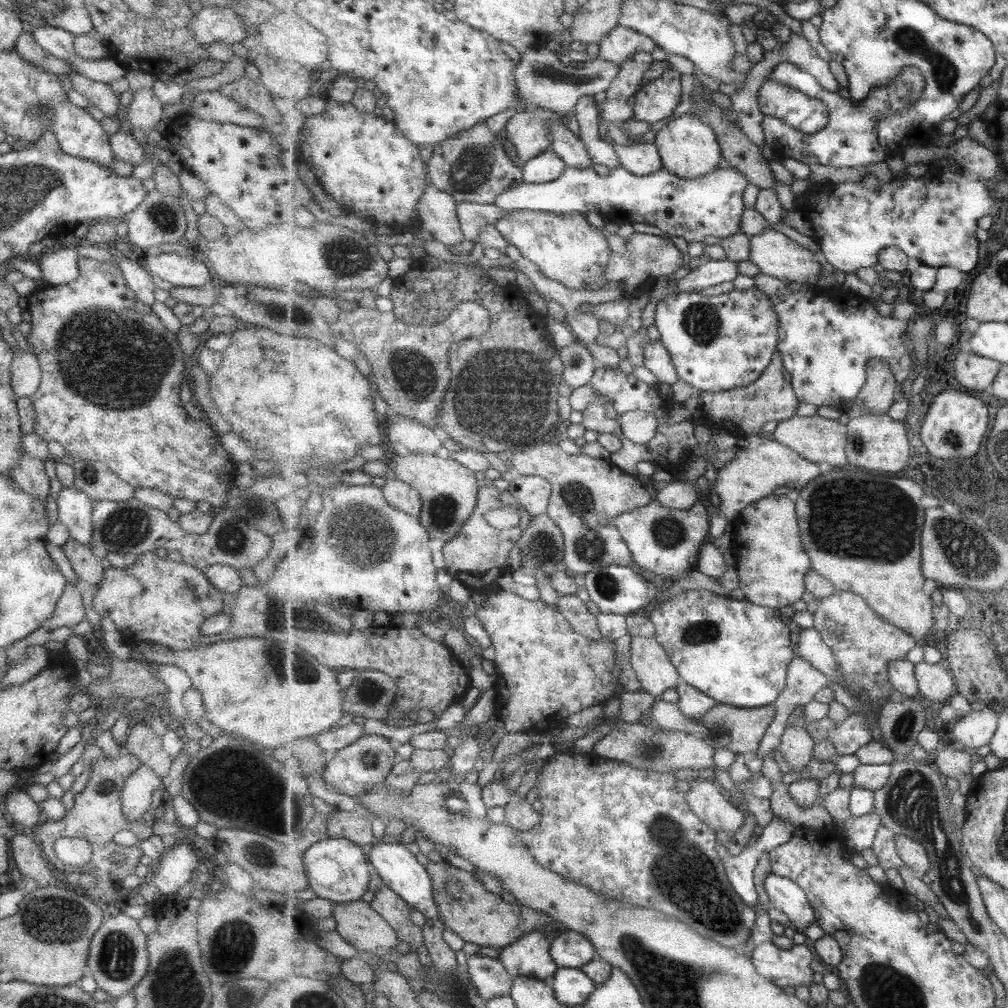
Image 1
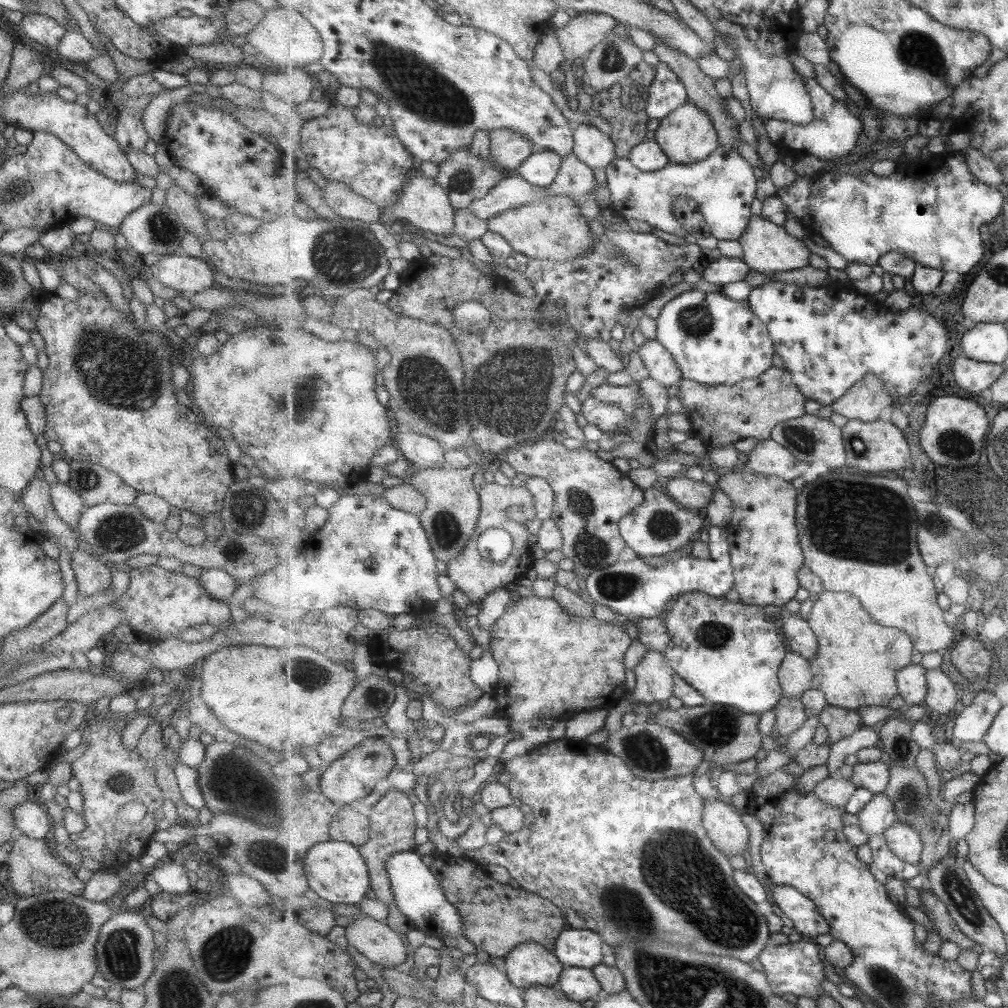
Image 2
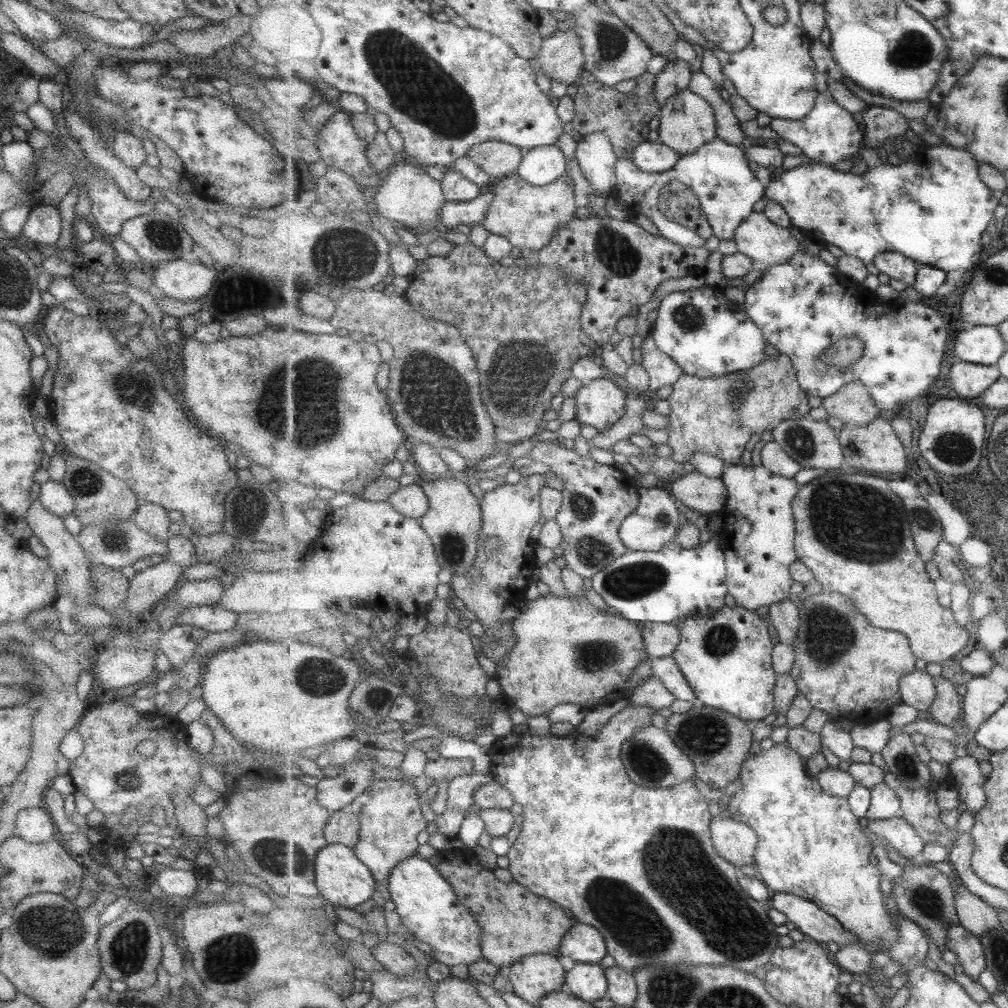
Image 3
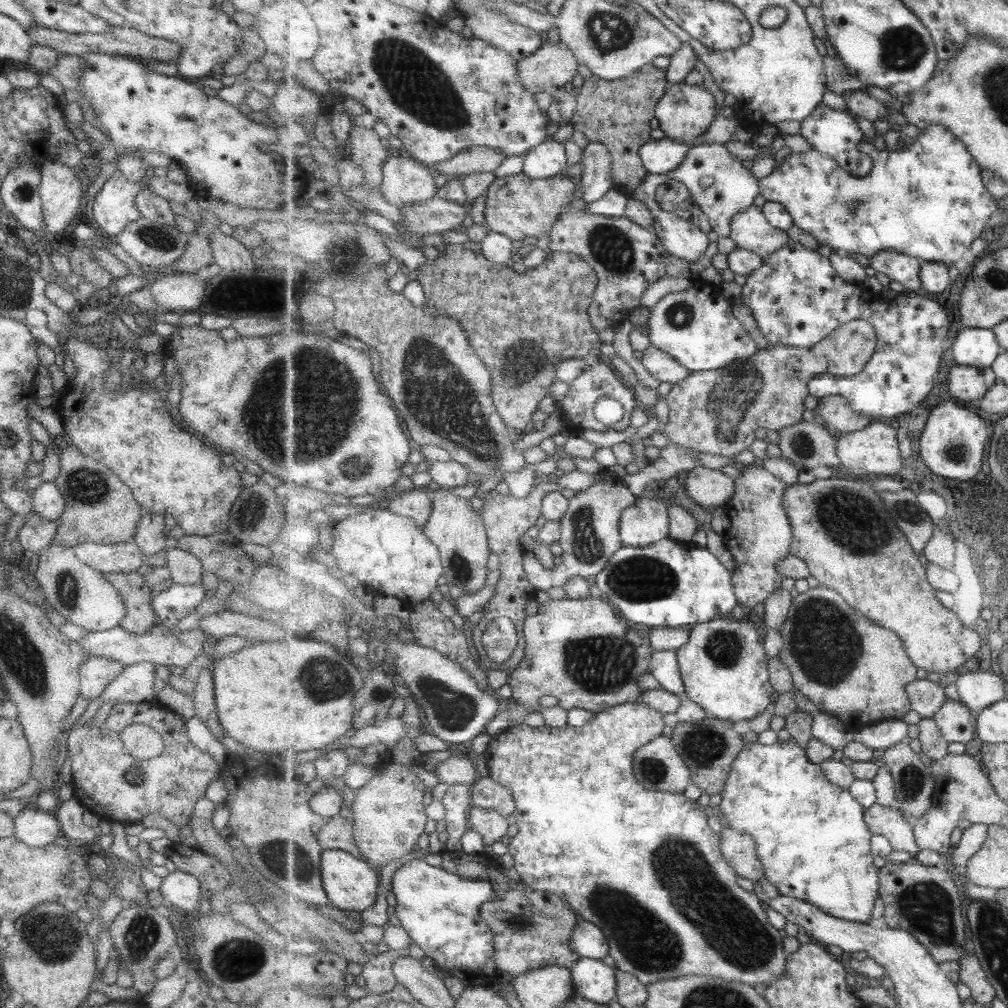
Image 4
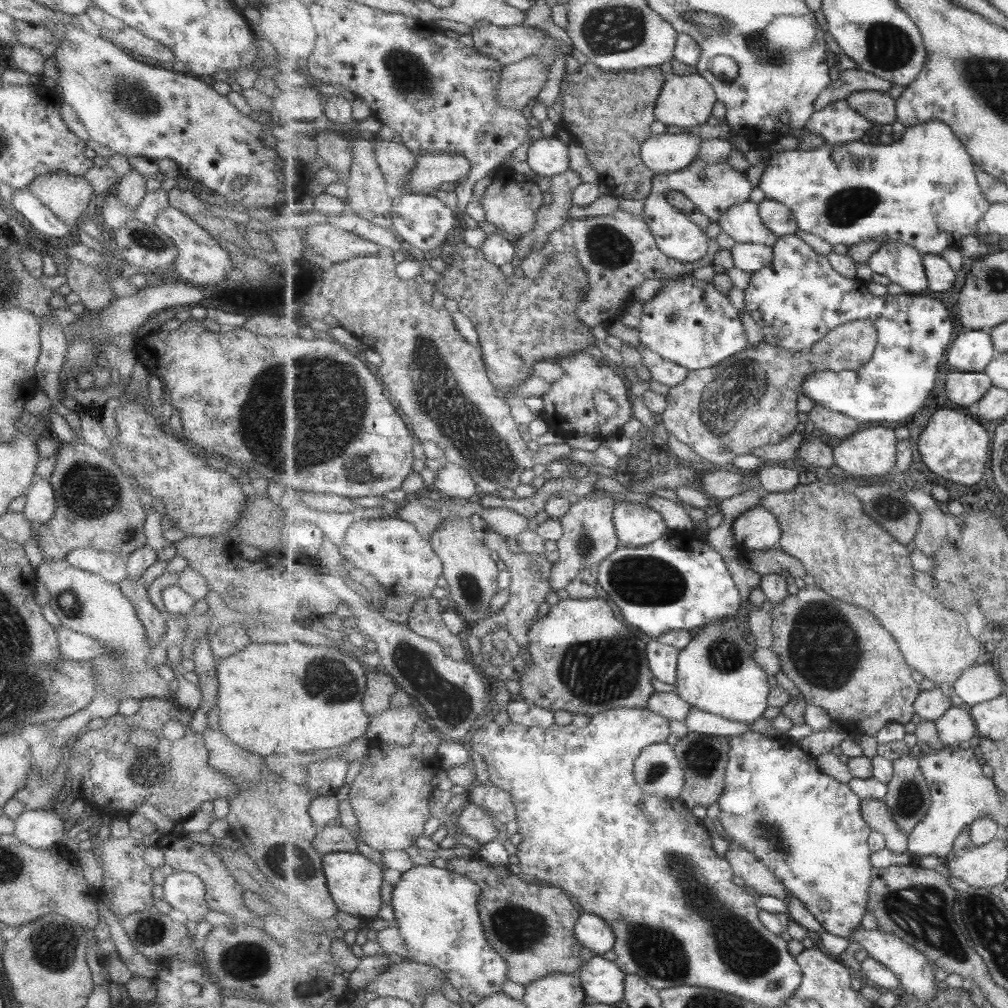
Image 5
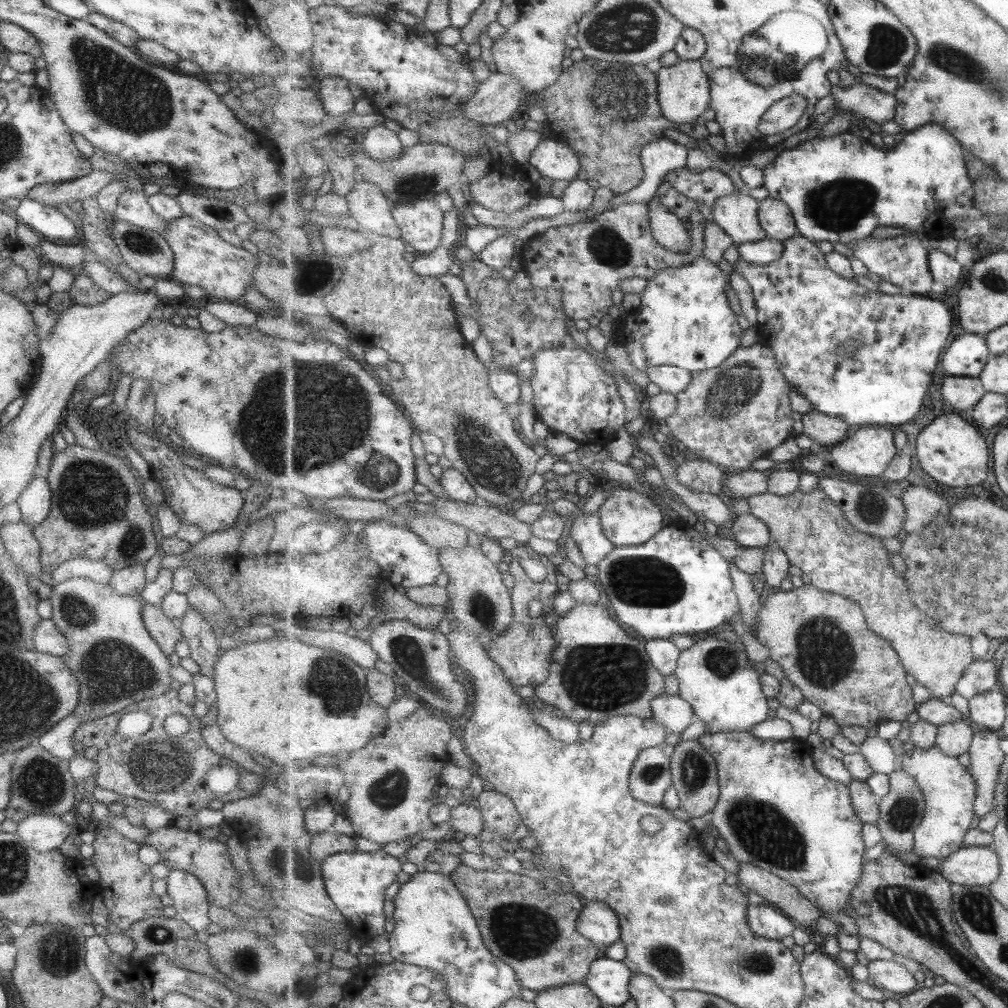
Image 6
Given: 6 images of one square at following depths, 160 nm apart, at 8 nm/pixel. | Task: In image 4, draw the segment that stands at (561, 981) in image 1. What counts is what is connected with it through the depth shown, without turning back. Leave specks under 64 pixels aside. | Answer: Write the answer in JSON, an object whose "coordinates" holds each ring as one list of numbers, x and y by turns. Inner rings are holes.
{"coordinates":[[581,957,571,968,577,995,607,1005,617,996,616,968,602,961]]}

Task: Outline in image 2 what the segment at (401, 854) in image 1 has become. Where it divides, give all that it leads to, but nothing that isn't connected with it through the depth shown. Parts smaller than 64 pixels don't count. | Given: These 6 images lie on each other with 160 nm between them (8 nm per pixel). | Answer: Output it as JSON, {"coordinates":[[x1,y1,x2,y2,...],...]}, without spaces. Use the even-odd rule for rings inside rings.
{"coordinates":[[414,850,393,853,385,861,385,866,396,894,396,904,400,912,407,917,410,926,441,941,447,936,453,938,463,954,475,954,478,951,478,948,465,937,460,911,448,901,448,898,445,898,445,891,433,874,431,866,427,866,421,860,419,853]]}

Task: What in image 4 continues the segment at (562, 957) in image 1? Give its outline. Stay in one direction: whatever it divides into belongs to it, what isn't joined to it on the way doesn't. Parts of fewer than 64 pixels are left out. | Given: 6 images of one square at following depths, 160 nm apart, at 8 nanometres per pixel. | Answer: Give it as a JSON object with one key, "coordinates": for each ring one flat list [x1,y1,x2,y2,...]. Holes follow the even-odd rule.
{"coordinates":[[583,917,577,923,571,944,572,949,583,958,603,960,610,955,609,940,604,930]]}

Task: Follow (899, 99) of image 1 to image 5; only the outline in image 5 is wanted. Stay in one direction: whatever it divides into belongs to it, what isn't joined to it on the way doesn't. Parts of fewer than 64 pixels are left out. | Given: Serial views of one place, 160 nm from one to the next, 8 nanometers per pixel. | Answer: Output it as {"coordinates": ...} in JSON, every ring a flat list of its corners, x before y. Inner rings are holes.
{"coordinates":[[837,100,816,111,804,130,806,134,822,136,829,146,843,146,866,139,865,132,876,125,859,111,853,110,846,100]]}

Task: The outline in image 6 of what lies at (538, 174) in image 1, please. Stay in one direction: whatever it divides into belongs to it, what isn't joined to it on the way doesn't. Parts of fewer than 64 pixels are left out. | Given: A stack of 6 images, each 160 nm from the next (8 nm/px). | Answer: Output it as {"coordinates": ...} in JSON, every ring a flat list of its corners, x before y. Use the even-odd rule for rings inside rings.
{"coordinates":[[543,138,528,165,540,173,545,184,557,181,567,185,577,179,582,166,576,151,555,138]]}

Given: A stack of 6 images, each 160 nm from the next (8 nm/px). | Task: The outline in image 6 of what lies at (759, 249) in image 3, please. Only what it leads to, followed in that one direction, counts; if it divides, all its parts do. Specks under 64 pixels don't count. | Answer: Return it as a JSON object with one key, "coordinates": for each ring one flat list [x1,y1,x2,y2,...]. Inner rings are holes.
{"coordinates":[[743,191,719,199,712,208,712,216,714,222,717,222,718,226,740,245,769,238,761,227,759,209,760,202]]}

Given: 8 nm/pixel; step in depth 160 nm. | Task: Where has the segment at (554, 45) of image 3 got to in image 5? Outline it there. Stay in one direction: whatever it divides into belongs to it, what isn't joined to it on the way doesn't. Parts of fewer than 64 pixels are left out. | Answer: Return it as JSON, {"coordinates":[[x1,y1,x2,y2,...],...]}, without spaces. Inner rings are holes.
{"coordinates":[[537,57,505,66,498,88,500,105,518,109,529,106,531,100,541,94,549,74,549,65]]}

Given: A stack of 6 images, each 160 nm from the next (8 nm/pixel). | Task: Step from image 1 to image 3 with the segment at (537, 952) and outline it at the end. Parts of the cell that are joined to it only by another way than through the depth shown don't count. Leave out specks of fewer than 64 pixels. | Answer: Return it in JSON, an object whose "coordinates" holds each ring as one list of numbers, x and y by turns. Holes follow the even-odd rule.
{"coordinates":[[528,954,510,966,509,985,521,998,537,1007,549,993,563,988,566,974,557,955]]}

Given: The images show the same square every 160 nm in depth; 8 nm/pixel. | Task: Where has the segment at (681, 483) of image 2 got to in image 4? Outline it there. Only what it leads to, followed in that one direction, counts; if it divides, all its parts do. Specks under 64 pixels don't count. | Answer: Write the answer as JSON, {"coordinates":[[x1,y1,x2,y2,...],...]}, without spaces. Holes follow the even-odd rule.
{"coordinates":[[699,464,688,472,685,488,695,503,712,509,730,502,736,492,736,481,723,470,713,470]]}

